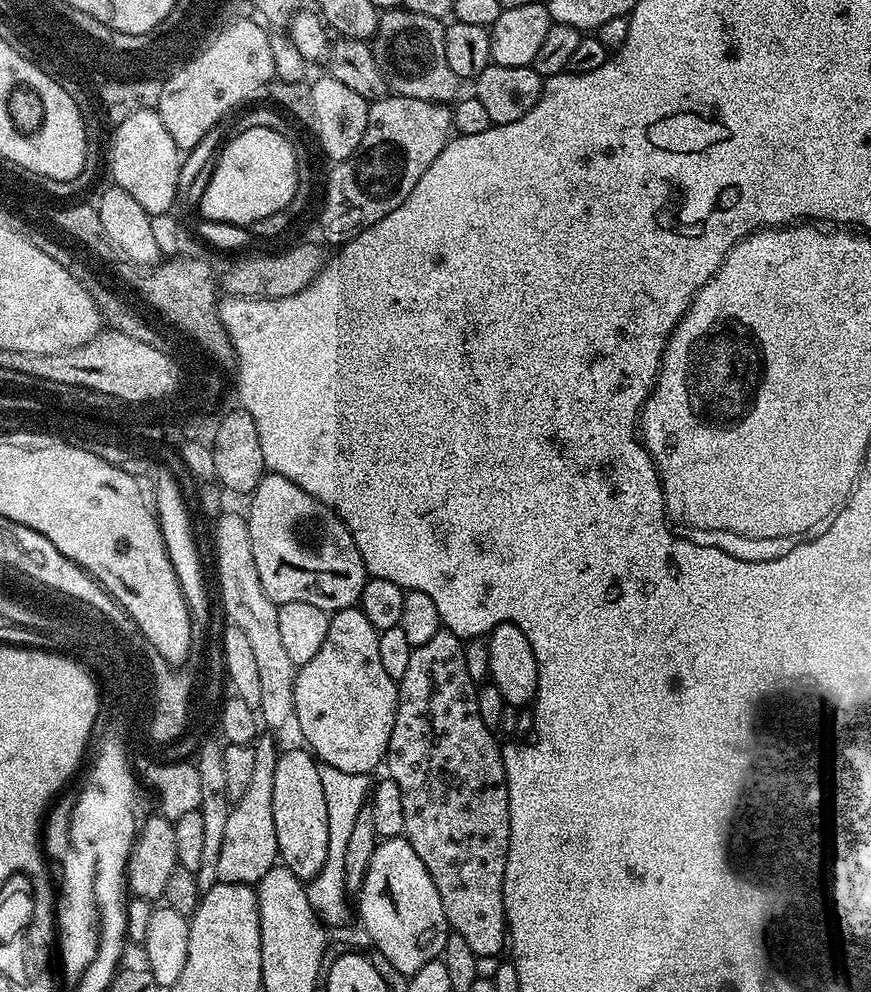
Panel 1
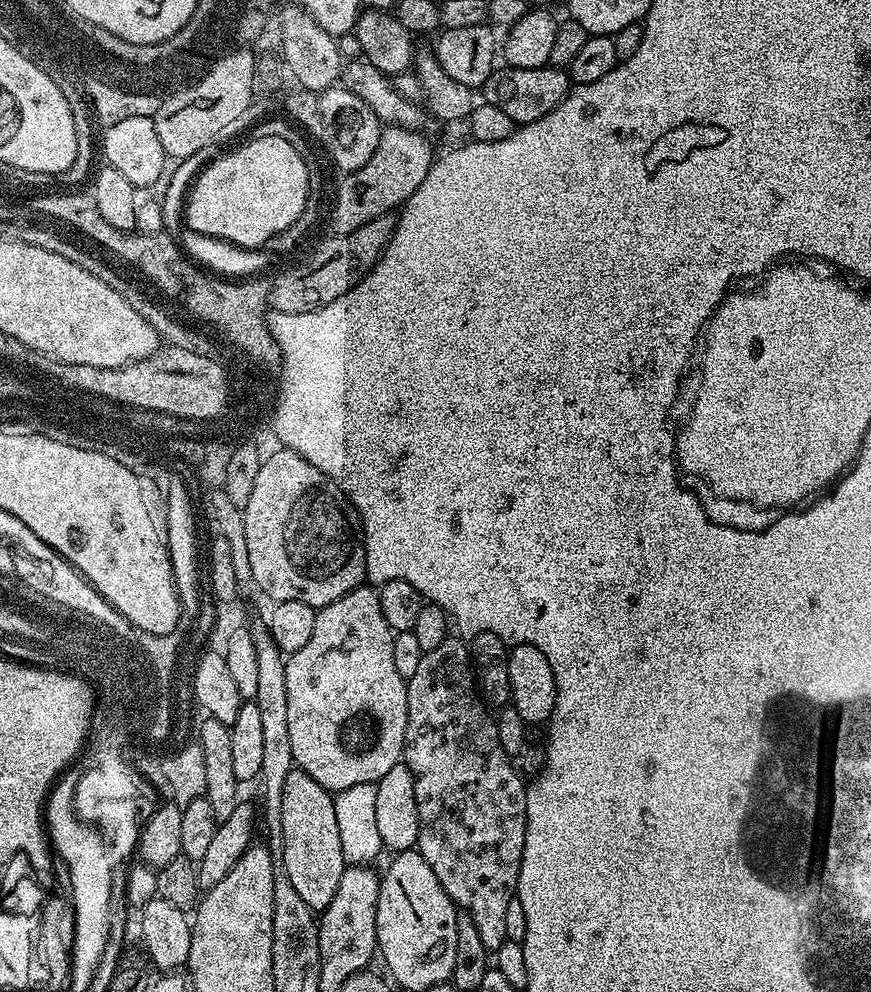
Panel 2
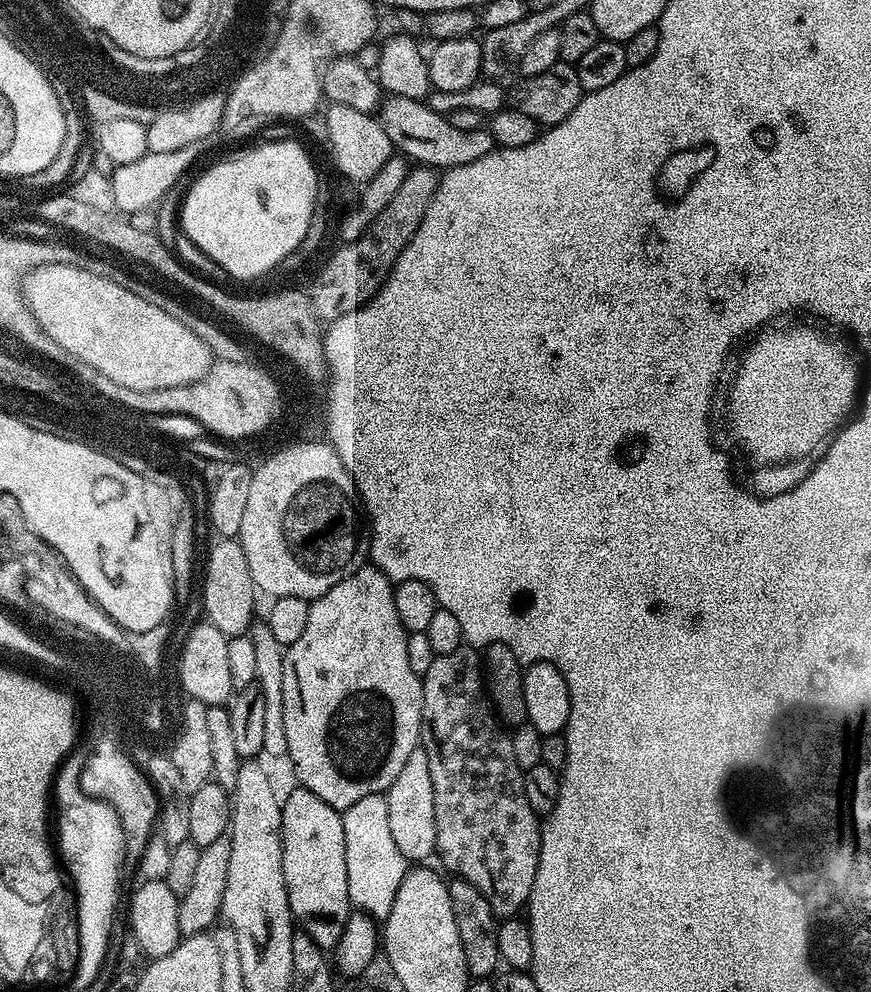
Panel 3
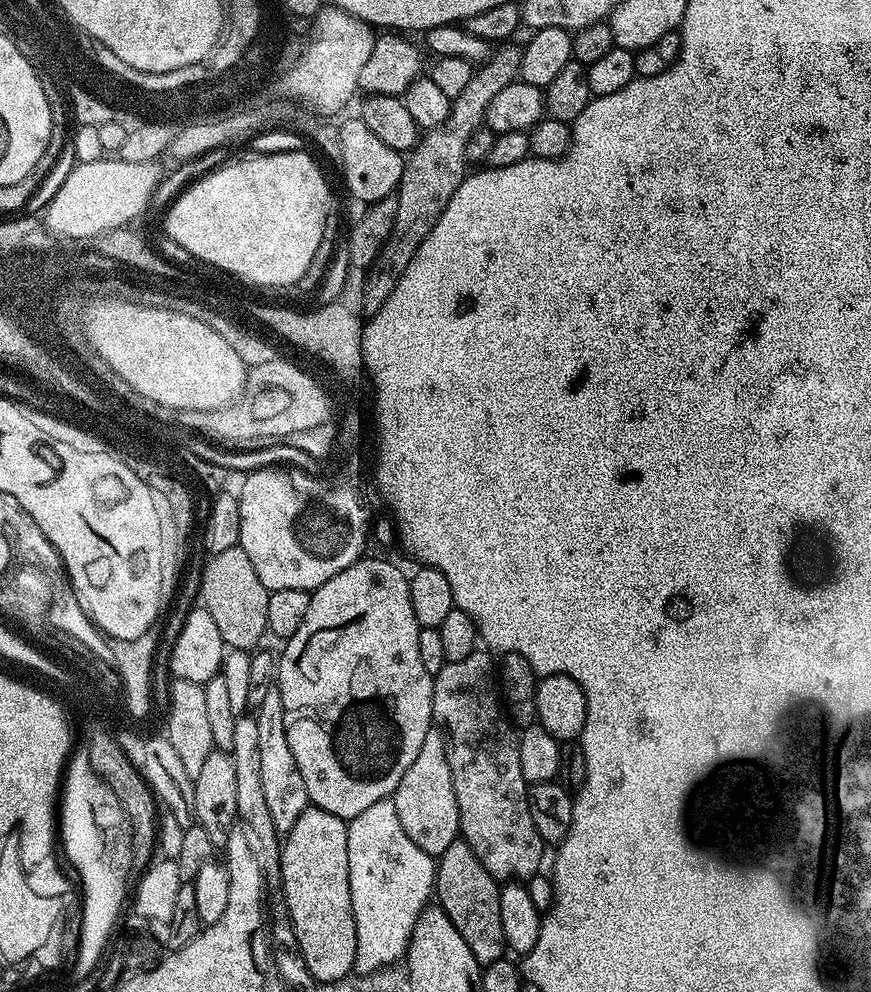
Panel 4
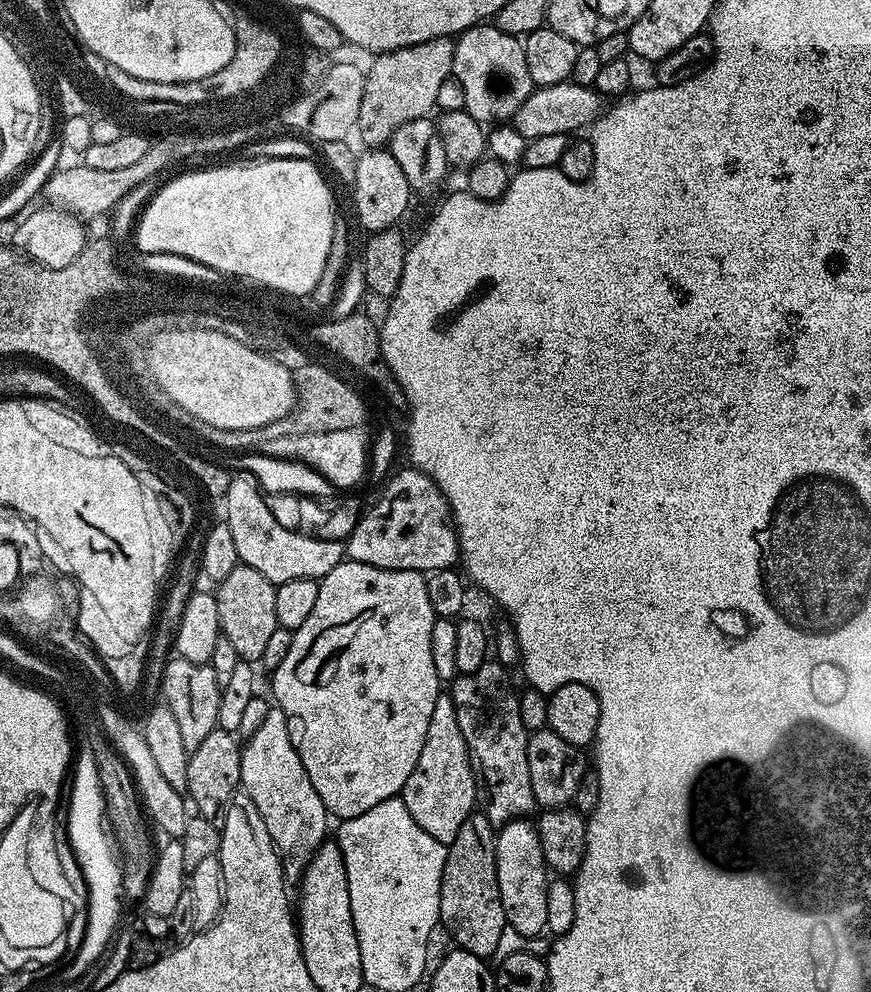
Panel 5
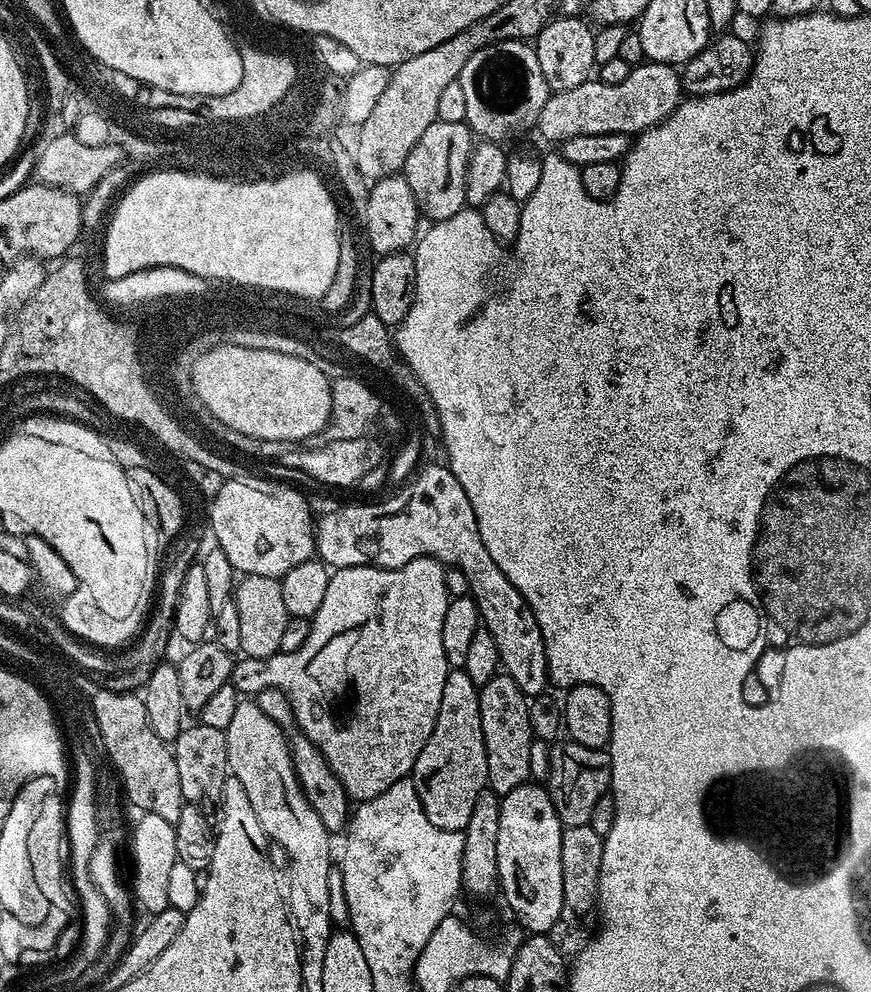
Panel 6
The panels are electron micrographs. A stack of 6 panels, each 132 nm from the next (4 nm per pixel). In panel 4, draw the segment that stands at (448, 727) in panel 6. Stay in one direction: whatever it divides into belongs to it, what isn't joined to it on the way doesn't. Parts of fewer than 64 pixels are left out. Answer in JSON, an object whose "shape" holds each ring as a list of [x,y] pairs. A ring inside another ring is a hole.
{"shape":[[[434,726],[428,731],[414,762],[410,762],[406,774],[402,774],[402,782],[398,782],[398,786],[390,798],[394,802],[394,810],[398,810],[402,830],[406,830],[410,842],[414,842],[414,846],[418,846],[418,850],[426,850],[426,854],[439,858],[446,850],[446,846],[450,846],[458,839],[460,836],[458,798],[454,798],[454,778],[450,778],[450,762],[446,758],[444,736],[439,728]]]}

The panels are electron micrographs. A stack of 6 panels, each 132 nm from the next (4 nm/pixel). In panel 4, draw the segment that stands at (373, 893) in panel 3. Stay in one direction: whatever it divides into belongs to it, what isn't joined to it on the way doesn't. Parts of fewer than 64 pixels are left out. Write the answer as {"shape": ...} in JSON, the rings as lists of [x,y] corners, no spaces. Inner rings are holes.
{"shape":[[[391,798],[374,802],[347,825],[350,898],[358,938],[354,969],[357,973],[373,972],[399,965],[408,955],[408,943],[422,910],[433,899],[436,860],[410,842]]]}

